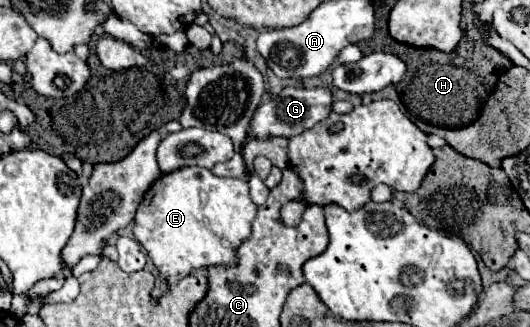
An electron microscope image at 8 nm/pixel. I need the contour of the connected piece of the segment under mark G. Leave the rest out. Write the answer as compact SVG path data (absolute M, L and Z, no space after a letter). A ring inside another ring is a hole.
M284 87L280 95L274 95L270 101L262 103L252 121L248 135L252 139L268 139L268 137L294 137L304 133L306 129L314 127L318 121L326 119L332 111L332 93L330 89L316 87L316 89L298 89L298 87Z

